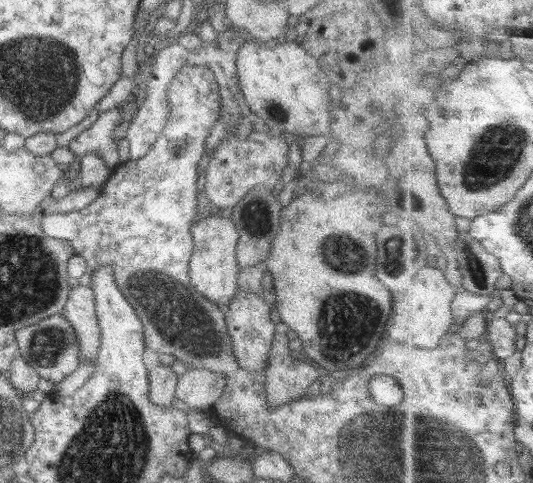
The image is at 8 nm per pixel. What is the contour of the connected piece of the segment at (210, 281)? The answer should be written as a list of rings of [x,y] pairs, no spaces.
[[[220,213],[196,221],[190,231],[193,237],[193,252],[189,261],[190,281],[198,293],[224,309],[239,292],[237,277],[241,267],[236,255],[239,233],[232,221]]]

